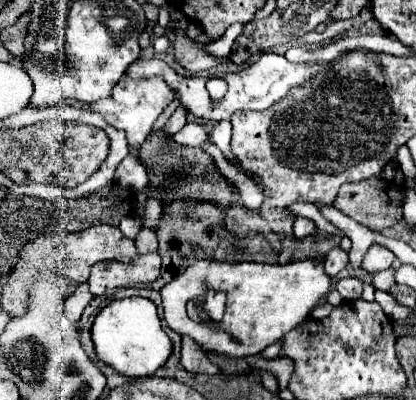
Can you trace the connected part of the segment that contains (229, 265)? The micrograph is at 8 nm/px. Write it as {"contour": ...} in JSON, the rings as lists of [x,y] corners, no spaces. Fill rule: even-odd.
{"contour":[[[308,256],[290,264],[260,264],[260,262],[216,262],[198,260],[186,268],[178,278],[166,284],[162,294],[164,318],[172,330],[178,334],[188,334],[204,350],[214,350],[218,354],[228,354],[234,358],[252,356],[280,340],[284,334],[302,324],[318,302],[330,292],[332,278],[324,272],[324,258]],[[204,282],[216,290],[226,292],[226,334],[240,342],[238,346],[222,346],[222,328],[210,328],[202,322],[194,322],[186,314],[186,304],[192,298],[204,294]]]}

